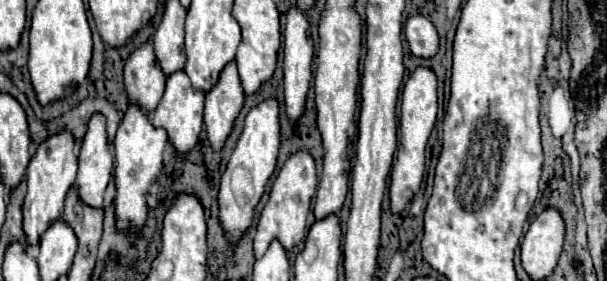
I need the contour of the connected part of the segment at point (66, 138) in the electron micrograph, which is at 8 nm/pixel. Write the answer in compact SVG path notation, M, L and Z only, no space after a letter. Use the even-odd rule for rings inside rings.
M61 132L53 138L47 138L37 146L35 158L27 168L27 196L23 204L23 232L27 238L27 246L39 246L41 234L61 218L61 210L65 206L65 194L75 182L77 174L77 156L75 156L75 140L69 132Z

